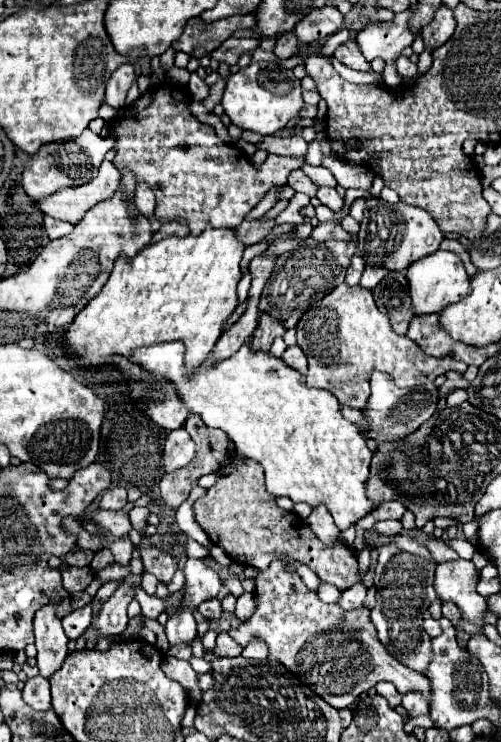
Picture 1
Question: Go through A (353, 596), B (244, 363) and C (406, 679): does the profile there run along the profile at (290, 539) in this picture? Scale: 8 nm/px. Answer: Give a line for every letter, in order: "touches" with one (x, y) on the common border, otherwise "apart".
A: touches (351, 585)
B: touches (264, 475)
C: touches (273, 561)

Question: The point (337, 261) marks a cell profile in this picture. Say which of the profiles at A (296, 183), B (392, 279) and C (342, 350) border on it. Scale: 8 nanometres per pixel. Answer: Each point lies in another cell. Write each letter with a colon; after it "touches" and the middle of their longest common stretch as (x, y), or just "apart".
A: apart
B: apart
C: touches (315, 303)

